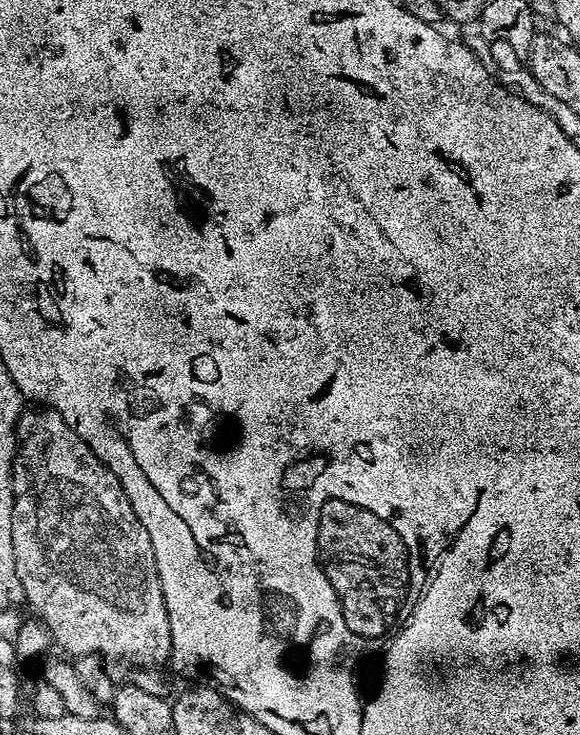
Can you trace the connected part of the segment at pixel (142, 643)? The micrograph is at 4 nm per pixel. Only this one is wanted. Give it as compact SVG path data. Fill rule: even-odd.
M51 410L21 411L16 421L16 455L12 458L12 545L14 546L14 562L18 582L22 582L24 591L23 603L32 607L31 615L44 625L51 643L60 647L69 657L84 655L100 656L106 672L116 686L138 686L138 690L146 690L146 694L164 696L167 693L168 680L164 675L170 672L172 658L172 631L170 620L166 614L166 604L162 594L162 582L158 578L158 566L154 562L154 546L150 546L150 538L146 534L146 526L138 522L138 514L134 514L134 506L130 506L130 498L126 498L126 490L122 490L122 482L114 478L114 474L94 455L90 446L62 422L62 414Z

